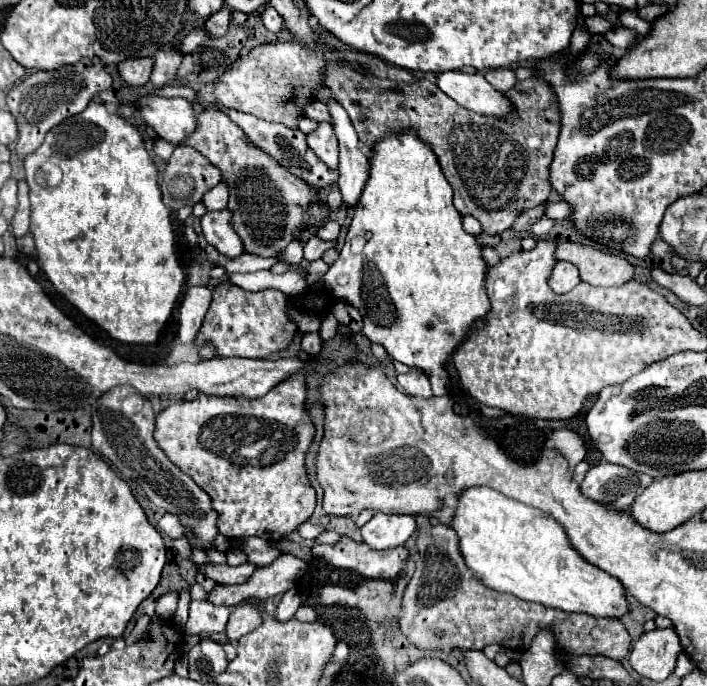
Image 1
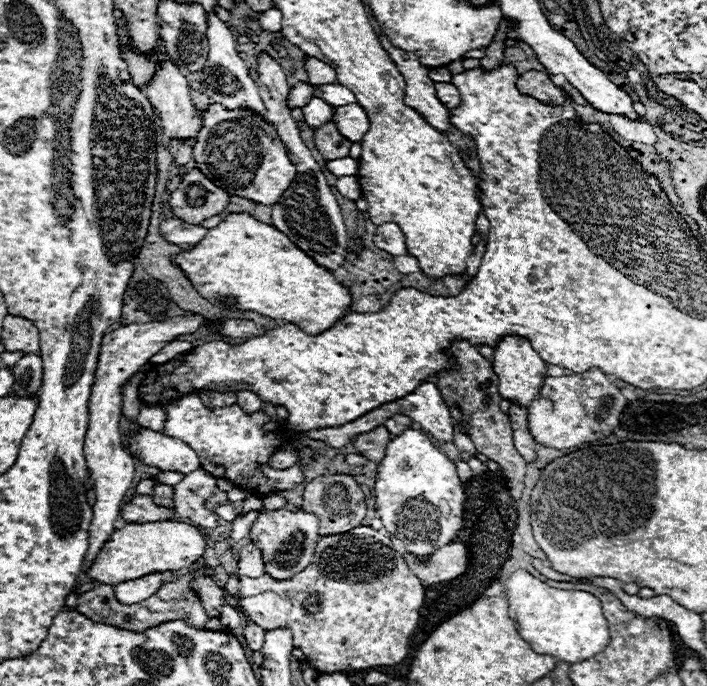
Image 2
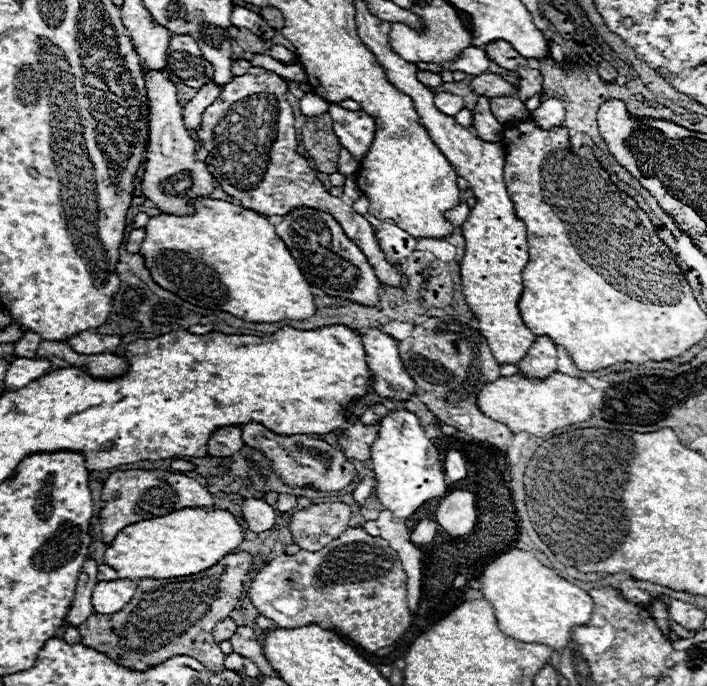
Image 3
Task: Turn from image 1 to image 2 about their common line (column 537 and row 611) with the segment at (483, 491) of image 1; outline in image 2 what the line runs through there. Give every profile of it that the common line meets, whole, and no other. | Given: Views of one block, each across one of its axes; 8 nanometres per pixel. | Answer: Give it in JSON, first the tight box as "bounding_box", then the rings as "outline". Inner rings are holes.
{"bounding_box":[504,570,610,664],"outline":[[[516,570],[504,582],[510,620],[520,626],[518,634],[538,654],[550,654],[562,662],[574,664],[602,652],[610,640],[608,622],[602,612],[600,600],[582,590],[560,590],[544,584],[526,570]]]}

